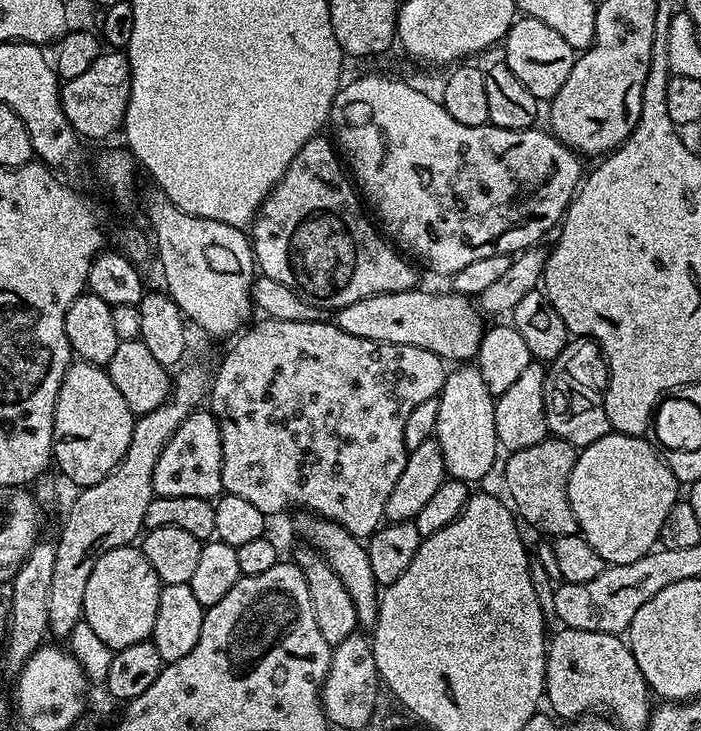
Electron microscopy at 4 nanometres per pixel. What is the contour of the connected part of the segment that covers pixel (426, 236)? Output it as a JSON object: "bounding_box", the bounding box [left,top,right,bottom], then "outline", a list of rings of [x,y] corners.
{"bounding_box":[331,76,582,278],"outline":[[[360,76],[357,80],[350,81],[349,84],[347,81],[337,92],[332,103],[331,128],[335,147],[350,169],[351,179],[354,181],[359,195],[363,197],[371,211],[372,208],[376,211],[377,218],[375,217],[375,219],[378,221],[379,227],[386,233],[387,239],[401,253],[407,254],[409,257],[417,256],[430,271],[437,272],[444,278],[451,278],[458,270],[462,270],[462,266],[470,266],[470,262],[478,262],[478,258],[519,254],[526,248],[539,245],[540,239],[551,228],[553,231],[563,220],[568,203],[572,201],[572,197],[576,195],[576,189],[582,183],[581,157],[573,148],[567,148],[557,136],[552,135],[551,131],[544,129],[543,132],[540,126],[522,130],[506,130],[505,128],[495,128],[490,123],[482,126],[462,126],[462,122],[454,122],[454,118],[450,118],[450,114],[446,114],[444,105],[435,95],[427,96],[426,93],[419,92],[414,85],[407,84],[404,80],[395,80],[392,76]]]}

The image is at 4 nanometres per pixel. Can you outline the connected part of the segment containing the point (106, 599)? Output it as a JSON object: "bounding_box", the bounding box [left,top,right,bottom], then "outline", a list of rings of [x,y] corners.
{"bounding_box":[82,546,161,649],"outline":[[[125,546],[110,550],[102,554],[98,562],[94,562],[94,570],[90,570],[82,619],[90,624],[94,633],[110,649],[134,646],[134,642],[151,637],[154,618],[158,618],[161,587],[158,574],[154,574],[154,566],[146,562],[139,547]]]}

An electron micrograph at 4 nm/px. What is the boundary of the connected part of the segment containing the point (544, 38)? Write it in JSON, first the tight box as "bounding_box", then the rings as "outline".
{"bounding_box":[502,15,578,102],"outline":[[[526,15],[513,20],[511,30],[502,41],[503,48],[503,63],[514,70],[518,82],[522,82],[522,86],[526,86],[526,90],[530,90],[538,102],[551,102],[558,90],[562,90],[562,82],[570,78],[570,70],[578,55],[577,49],[571,48],[562,34],[550,30],[546,22],[538,22],[538,18]]]}

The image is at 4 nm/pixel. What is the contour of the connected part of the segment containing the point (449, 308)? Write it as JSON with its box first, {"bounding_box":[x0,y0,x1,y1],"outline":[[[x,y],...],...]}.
{"bounding_box":[334,290,486,362],"outline":[[[445,290],[439,296],[436,292],[380,292],[377,296],[362,298],[350,306],[339,309],[335,313],[334,323],[346,334],[354,334],[354,338],[370,338],[379,344],[409,344],[418,346],[422,350],[430,350],[445,362],[468,362],[475,357],[480,340],[484,337],[486,324],[480,321],[482,312],[469,297],[457,296],[451,290]]]}

